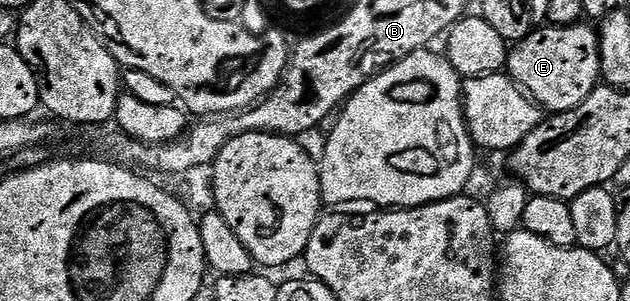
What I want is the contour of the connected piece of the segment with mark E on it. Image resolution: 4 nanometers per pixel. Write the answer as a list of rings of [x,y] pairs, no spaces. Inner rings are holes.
[[[587,23],[548,24],[546,27],[532,28],[528,36],[508,52],[506,72],[548,114],[573,111],[573,107],[591,98],[594,89],[600,88],[602,59],[599,34]]]

